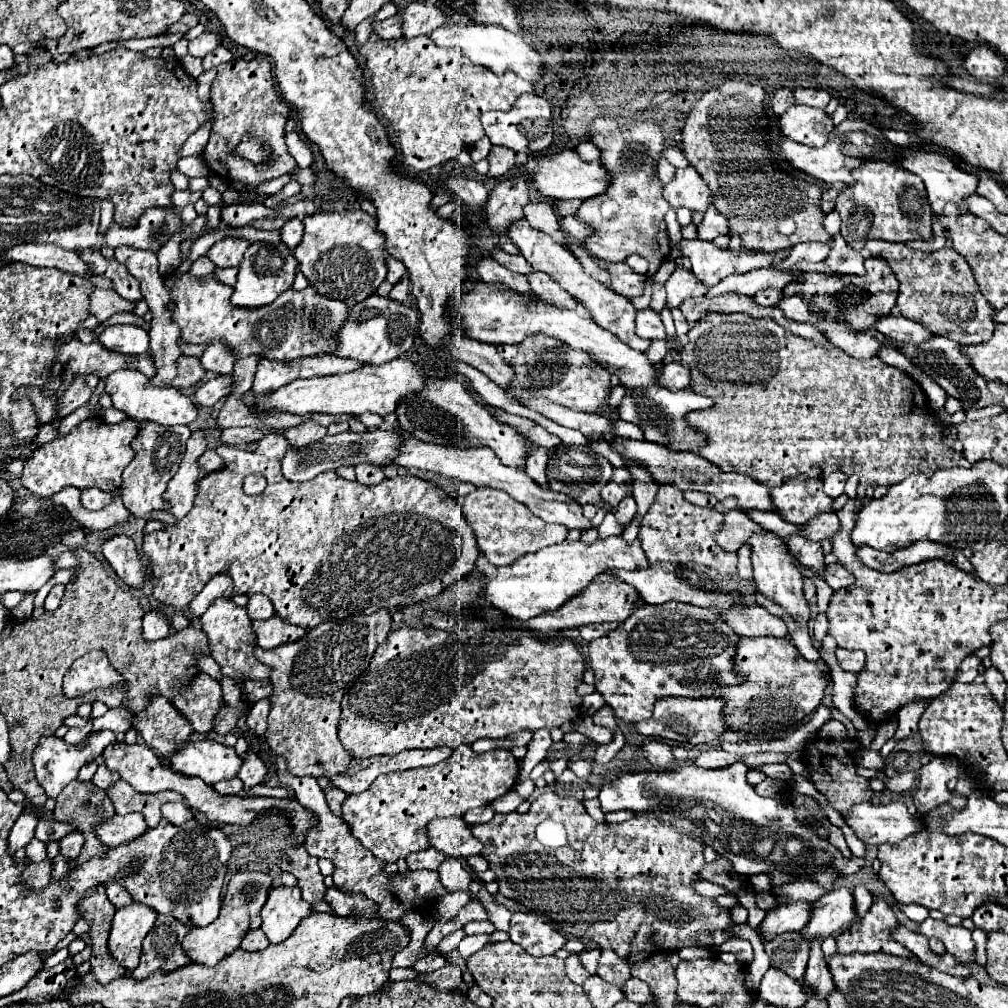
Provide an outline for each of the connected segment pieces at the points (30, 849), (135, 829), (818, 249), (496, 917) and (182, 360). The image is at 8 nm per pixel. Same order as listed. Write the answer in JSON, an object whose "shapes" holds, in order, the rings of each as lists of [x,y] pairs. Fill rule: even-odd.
{"shapes":[[[[33,839],[29,845],[27,845],[27,857],[31,861],[45,861],[47,859],[47,843],[39,841],[39,839]]],[[[129,813],[129,815],[115,815],[109,821],[103,821],[95,827],[95,835],[97,839],[107,845],[107,847],[115,847],[121,843],[127,843],[129,839],[135,839],[137,835],[145,833],[147,825],[145,819],[141,819],[141,815],[137,813]]],[[[829,239],[827,243],[799,243],[799,245],[791,247],[791,257],[785,261],[785,267],[781,271],[795,269],[795,263],[801,259],[811,261],[811,263],[819,263],[819,261],[827,259],[831,247],[833,247],[833,239]]],[[[485,887],[481,889],[481,893],[477,893],[479,897],[479,903],[489,911],[489,917],[491,917],[491,923],[495,925],[497,931],[507,931],[509,929],[509,921],[511,921],[511,911],[503,905],[499,905],[487,891]]],[[[181,355],[177,359],[177,377],[173,379],[173,387],[177,389],[189,389],[197,383],[201,383],[207,377],[207,369],[201,365],[199,357],[185,357]]]]}

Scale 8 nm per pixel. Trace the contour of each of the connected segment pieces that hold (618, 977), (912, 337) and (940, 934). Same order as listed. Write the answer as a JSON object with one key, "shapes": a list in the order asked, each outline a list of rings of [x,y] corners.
{"shapes":[[[[601,949],[597,975],[599,975],[603,981],[607,981],[607,983],[613,983],[613,985],[617,985],[617,987],[623,987],[623,983],[631,977],[631,973],[629,973],[629,963],[627,963],[627,959],[621,959],[615,951],[611,951],[611,949]]],[[[881,317],[875,323],[875,329],[879,333],[883,333],[887,339],[899,341],[899,343],[921,343],[921,339],[931,339],[933,335],[929,335],[929,331],[925,331],[925,327],[921,327],[921,323],[913,323],[911,319],[905,317]]],[[[929,917],[919,925],[919,933],[943,941],[947,953],[957,957],[957,961],[965,965],[975,963],[975,943],[971,939],[971,931],[965,927],[951,927],[945,921],[935,921]]]]}

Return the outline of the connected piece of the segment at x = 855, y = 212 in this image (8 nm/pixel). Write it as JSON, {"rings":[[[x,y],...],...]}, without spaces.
{"rings":[[[869,161],[869,163],[863,163],[859,167],[853,167],[851,169],[853,173],[853,185],[845,185],[841,195],[837,197],[837,203],[835,203],[835,211],[839,211],[841,215],[841,235],[843,239],[853,247],[853,249],[863,249],[865,241],[869,239],[885,239],[885,241],[911,241],[911,239],[917,239],[917,233],[913,231],[913,223],[919,221],[919,235],[927,237],[927,241],[931,241],[933,237],[929,235],[929,221],[933,219],[933,211],[929,207],[929,201],[927,201],[927,195],[925,195],[925,185],[921,183],[921,179],[903,169],[903,167],[897,167],[893,163],[885,163],[885,161]]]}

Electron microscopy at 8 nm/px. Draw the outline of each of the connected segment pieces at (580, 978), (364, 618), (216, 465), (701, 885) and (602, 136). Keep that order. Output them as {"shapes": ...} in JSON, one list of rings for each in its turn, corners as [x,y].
{"shapes":[[[[575,953],[565,961],[565,967],[567,967],[567,977],[577,985],[581,985],[587,977],[591,977],[591,973],[581,965],[581,961]]],[[[381,609],[371,615],[349,615],[345,619],[325,621],[307,631],[305,637],[283,643],[271,651],[255,645],[259,663],[271,669],[273,685],[269,711],[269,729],[265,741],[275,755],[285,757],[287,771],[295,777],[343,775],[355,759],[339,741],[337,727],[341,719],[341,699],[357,677],[367,669],[379,643],[385,643],[391,631],[391,615]]],[[[209,449],[205,451],[201,457],[199,457],[199,465],[207,471],[207,473],[213,473],[213,471],[219,471],[223,467],[223,459],[217,455],[217,451]]],[[[697,881],[695,883],[695,891],[699,895],[703,895],[703,897],[713,897],[713,899],[719,897],[719,895],[727,895],[729,893],[725,887],[721,887],[717,883],[709,883],[709,881]]],[[[603,117],[593,127],[593,143],[601,149],[599,159],[613,171],[613,191],[597,199],[587,199],[579,207],[575,217],[595,229],[595,235],[585,239],[585,247],[593,257],[607,263],[619,263],[637,253],[649,262],[648,275],[652,276],[671,253],[671,241],[663,221],[669,203],[663,199],[661,181],[653,175],[653,165],[657,165],[663,151],[661,129],[649,121],[613,121]]]]}

